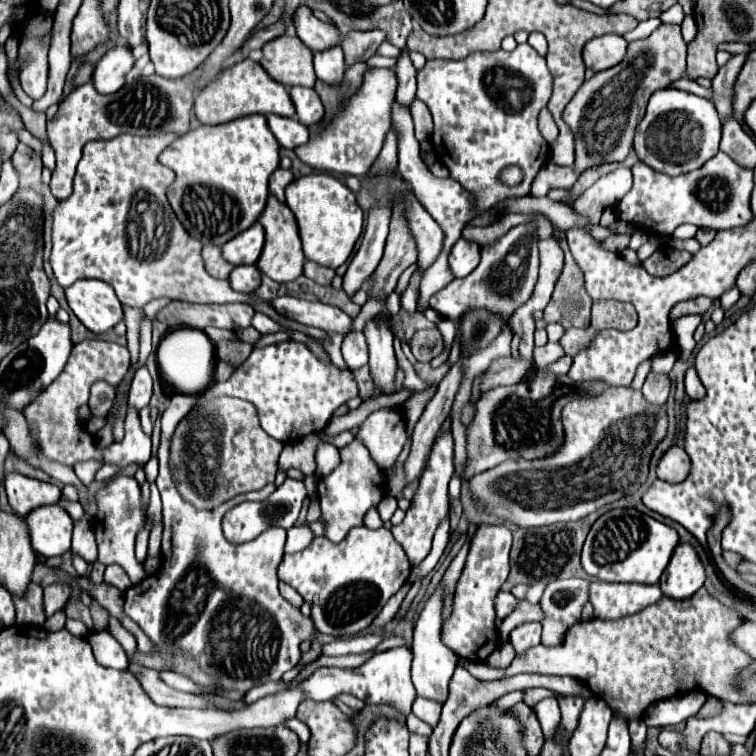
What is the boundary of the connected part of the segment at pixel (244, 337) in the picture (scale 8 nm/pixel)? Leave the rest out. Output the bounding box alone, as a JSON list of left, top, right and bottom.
[234,327,260,343]

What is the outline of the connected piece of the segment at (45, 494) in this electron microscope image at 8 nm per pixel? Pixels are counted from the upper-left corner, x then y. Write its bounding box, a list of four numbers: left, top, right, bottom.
[4,473,62,517]

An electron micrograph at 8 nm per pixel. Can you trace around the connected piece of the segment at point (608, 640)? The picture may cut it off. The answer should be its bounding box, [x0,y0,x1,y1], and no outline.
[460,587,752,719]

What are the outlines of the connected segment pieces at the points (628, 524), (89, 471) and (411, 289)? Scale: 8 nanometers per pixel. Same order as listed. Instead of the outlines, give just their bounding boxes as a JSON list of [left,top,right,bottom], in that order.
[[582,509,680,585],[74,461,102,485],[402,271,422,313]]

